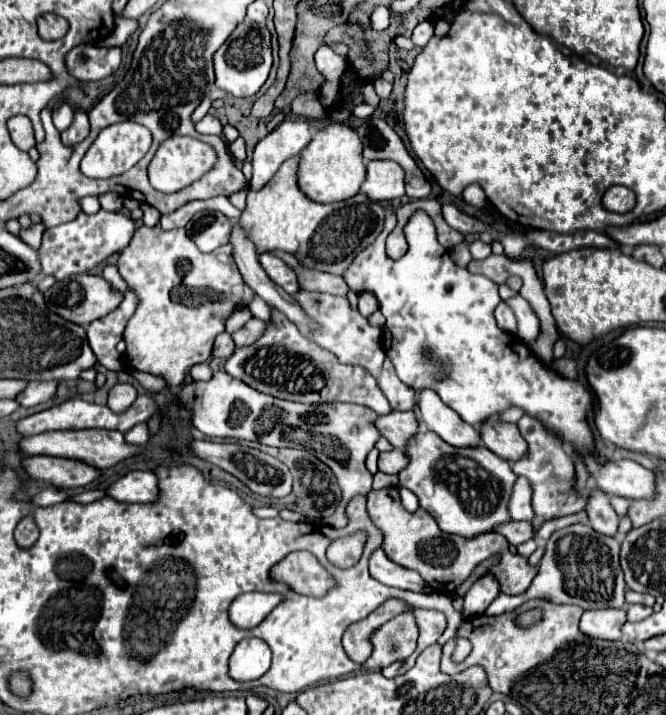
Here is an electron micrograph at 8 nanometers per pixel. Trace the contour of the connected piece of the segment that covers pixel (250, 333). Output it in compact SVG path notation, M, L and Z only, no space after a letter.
M250 318L238 332L232 334L236 346L248 346L252 342L256 342L256 338L260 338L260 334L264 334L264 322L258 318Z

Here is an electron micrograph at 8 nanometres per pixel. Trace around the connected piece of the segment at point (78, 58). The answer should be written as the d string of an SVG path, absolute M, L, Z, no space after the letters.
M96 44L76 46L66 56L68 72L78 80L102 80L112 76L122 62L122 48L106 48Z

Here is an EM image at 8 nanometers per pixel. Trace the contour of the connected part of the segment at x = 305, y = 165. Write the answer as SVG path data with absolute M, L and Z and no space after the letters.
M330 122L320 128L314 140L300 152L298 186L314 202L334 204L358 194L360 184L366 178L366 164L362 158L362 142L358 134L340 122Z

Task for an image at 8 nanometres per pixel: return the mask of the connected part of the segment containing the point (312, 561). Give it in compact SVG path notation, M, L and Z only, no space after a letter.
M292 552L272 568L272 578L288 582L296 592L310 596L324 596L336 580L320 566L318 558L310 552Z

